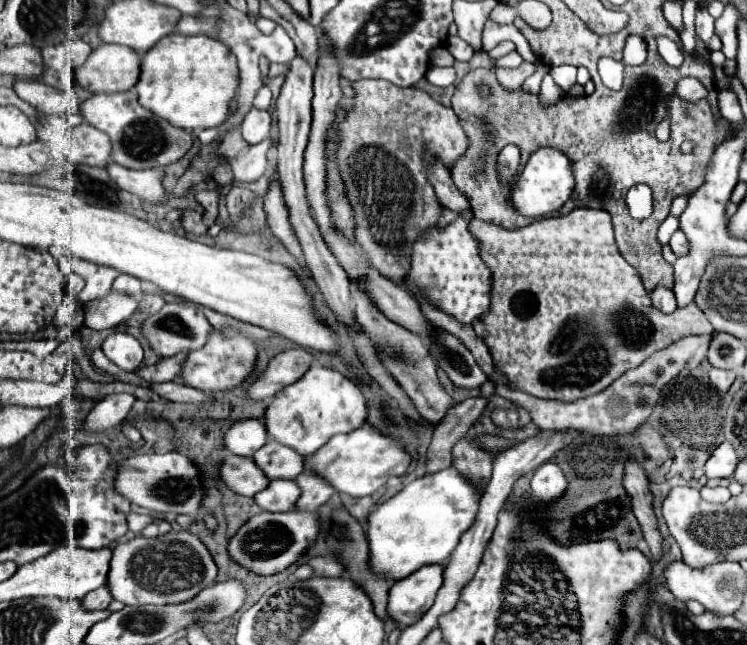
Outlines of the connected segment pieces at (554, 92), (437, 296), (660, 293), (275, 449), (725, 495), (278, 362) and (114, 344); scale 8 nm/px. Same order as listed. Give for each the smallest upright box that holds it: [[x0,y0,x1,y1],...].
[[539,75,563,106],[405,217,491,323],[651,287,677,313],[253,441,305,479],[701,487,729,503],[249,347,313,401],[103,331,143,371]]

